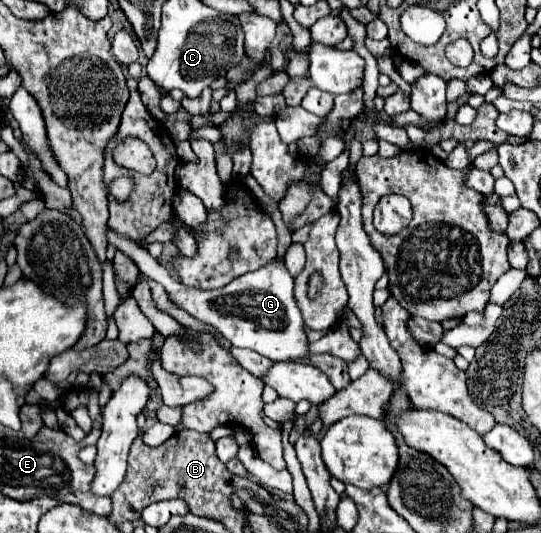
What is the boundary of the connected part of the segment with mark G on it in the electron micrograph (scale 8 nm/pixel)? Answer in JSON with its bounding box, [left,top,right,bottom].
[107,230,309,362]

